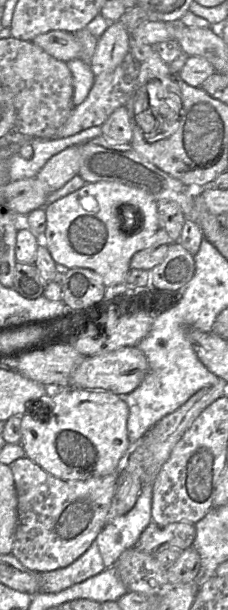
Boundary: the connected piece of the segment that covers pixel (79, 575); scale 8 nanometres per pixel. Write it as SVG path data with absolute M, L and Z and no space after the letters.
M95 541L73 563L54 571L40 573L42 593L57 593L75 584L85 581L106 569Z

